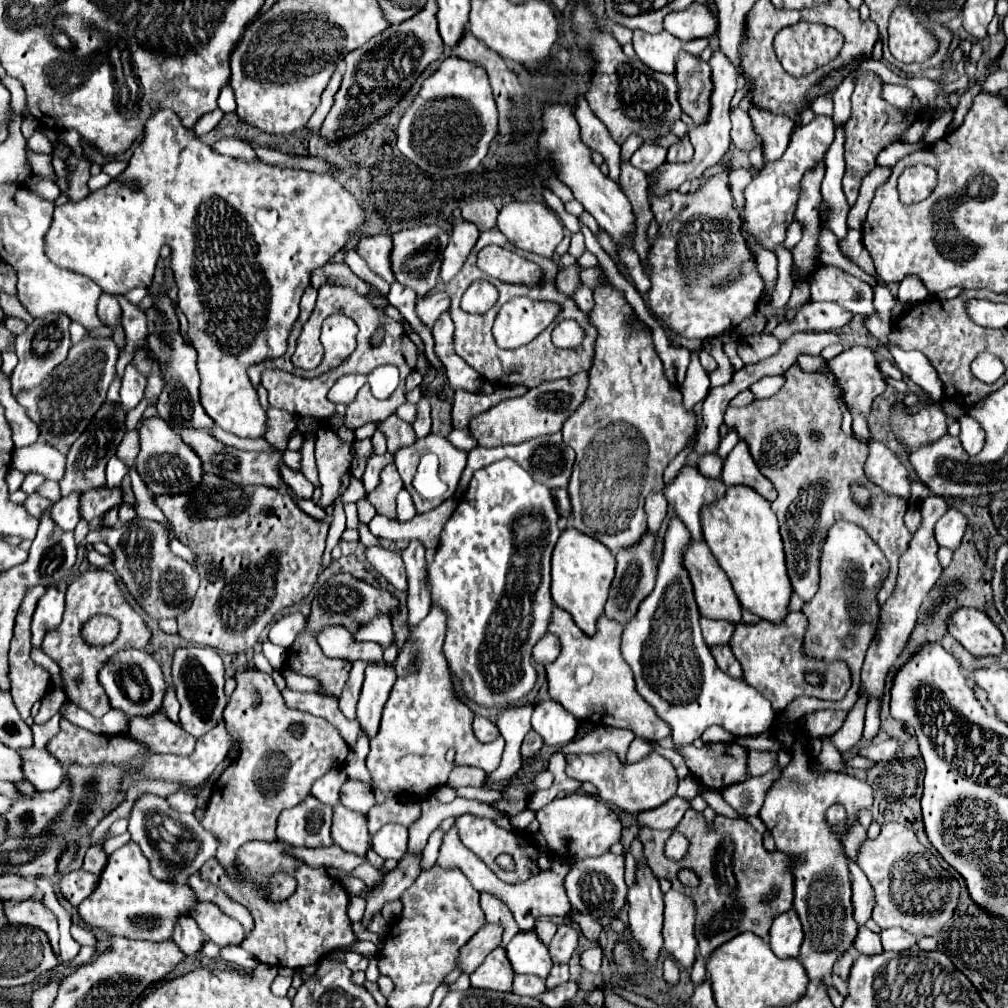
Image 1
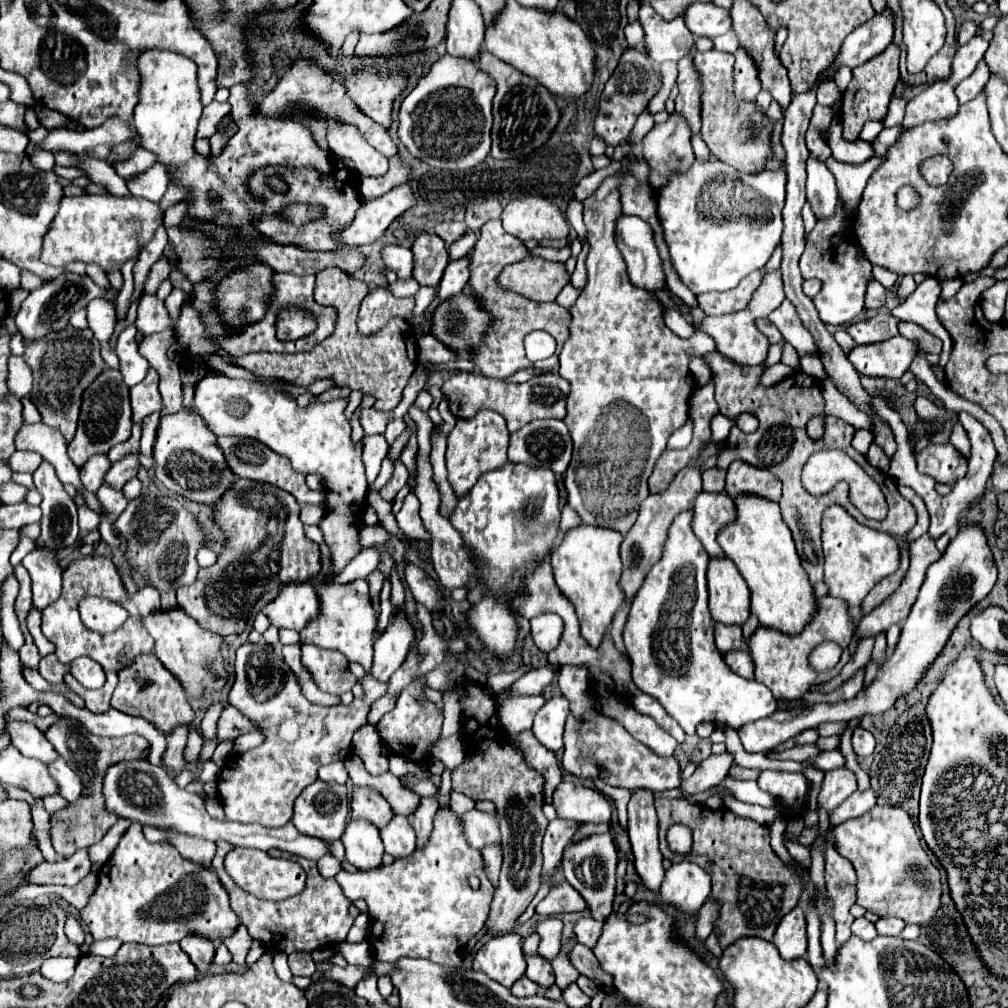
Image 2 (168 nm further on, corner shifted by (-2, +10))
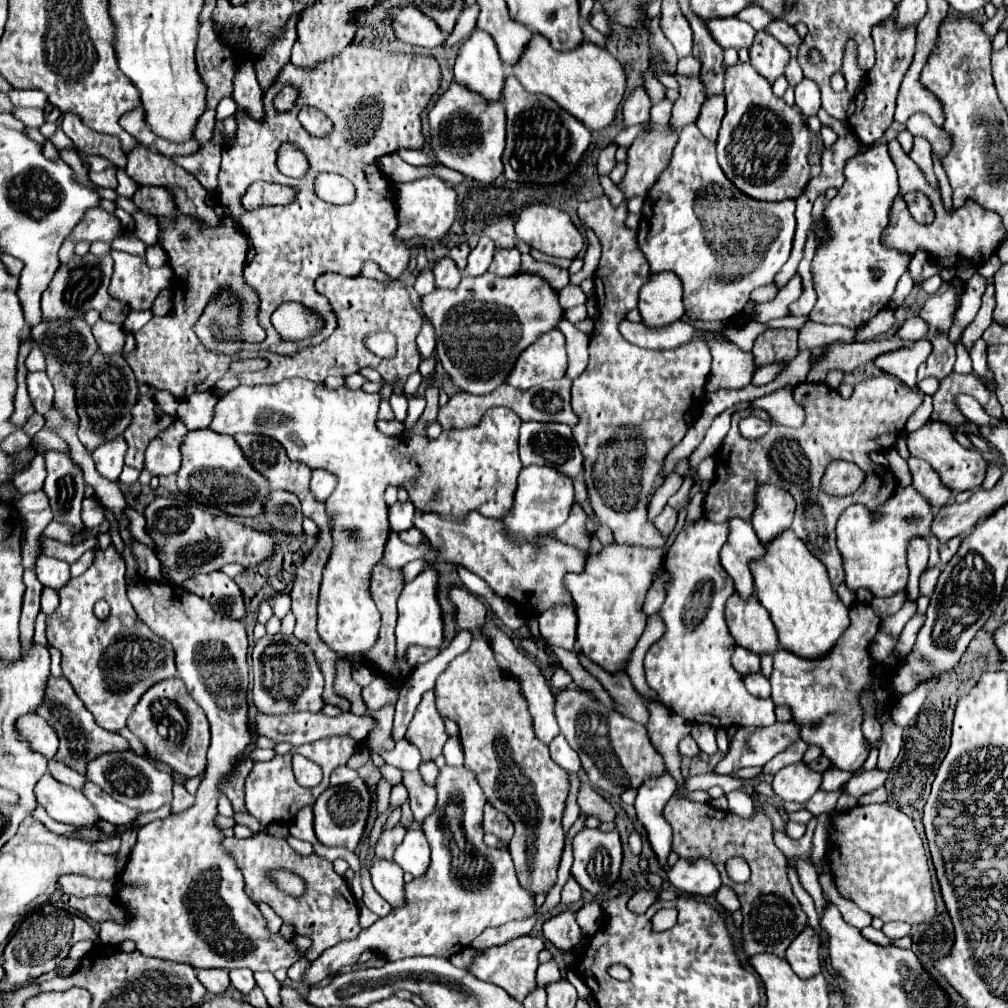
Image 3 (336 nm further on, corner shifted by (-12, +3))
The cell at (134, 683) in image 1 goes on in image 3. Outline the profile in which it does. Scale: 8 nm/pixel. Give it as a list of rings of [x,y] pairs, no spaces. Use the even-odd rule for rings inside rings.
[[[179,677],[153,685],[127,719],[127,729],[139,737],[151,759],[167,763],[173,771],[185,775],[187,779],[203,775],[207,763],[205,755],[209,749],[209,721]]]

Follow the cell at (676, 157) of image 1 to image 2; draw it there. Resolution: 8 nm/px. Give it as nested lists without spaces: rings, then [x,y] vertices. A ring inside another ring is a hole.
[[[691,56],[679,60],[679,76],[677,76],[677,86],[679,86],[679,98],[675,100],[675,112],[689,122],[691,134],[697,134],[701,128],[701,86],[699,86],[699,74],[691,62]]]

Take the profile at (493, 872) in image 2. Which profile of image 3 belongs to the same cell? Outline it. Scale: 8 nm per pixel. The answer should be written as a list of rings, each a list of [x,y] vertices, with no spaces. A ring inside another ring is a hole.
[[[491,803],[485,805],[483,815],[485,815],[485,817],[483,817],[483,831],[501,837],[501,839],[507,843],[507,841],[511,839],[511,835],[513,835],[513,825],[511,825],[509,817],[507,817],[505,813],[495,811]]]

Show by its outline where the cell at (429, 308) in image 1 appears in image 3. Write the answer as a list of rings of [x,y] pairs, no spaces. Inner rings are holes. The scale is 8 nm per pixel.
[[[481,235],[477,247],[469,253],[469,263],[467,263],[467,269],[463,271],[465,275],[471,275],[471,277],[479,277],[487,271],[487,267],[491,265],[491,259],[495,255],[495,243]]]

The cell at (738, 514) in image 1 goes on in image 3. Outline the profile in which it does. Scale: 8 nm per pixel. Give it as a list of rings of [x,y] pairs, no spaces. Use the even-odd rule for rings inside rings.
[[[791,529],[771,541],[767,555],[751,565],[751,573],[755,579],[755,595],[769,611],[785,651],[801,659],[819,659],[825,657],[847,631],[851,623],[849,609],[833,591],[825,565],[813,557],[807,545],[795,537]]]

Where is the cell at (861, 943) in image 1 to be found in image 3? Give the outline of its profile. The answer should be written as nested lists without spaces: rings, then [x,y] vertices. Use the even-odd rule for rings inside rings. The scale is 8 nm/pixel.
[[[869,925],[869,927],[865,927],[865,929],[861,929],[861,935],[863,935],[865,939],[869,939],[869,941],[877,943],[877,945],[889,945],[889,943],[891,943],[891,941],[889,941],[881,931],[873,929],[871,925]]]

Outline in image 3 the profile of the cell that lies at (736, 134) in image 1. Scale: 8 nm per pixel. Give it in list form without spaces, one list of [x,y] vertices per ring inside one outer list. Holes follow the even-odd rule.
[[[759,31],[755,35],[755,41],[749,49],[749,61],[751,65],[769,81],[773,83],[779,75],[783,75],[783,69],[787,67],[789,51],[785,45],[775,41],[767,31]]]

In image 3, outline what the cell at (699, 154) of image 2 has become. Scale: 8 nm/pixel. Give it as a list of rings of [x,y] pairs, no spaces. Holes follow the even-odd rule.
[[[723,93],[709,95],[697,117],[697,125],[703,131],[703,135],[707,135],[707,139],[713,141],[717,139],[717,131],[723,121],[723,115],[725,115],[725,95]]]

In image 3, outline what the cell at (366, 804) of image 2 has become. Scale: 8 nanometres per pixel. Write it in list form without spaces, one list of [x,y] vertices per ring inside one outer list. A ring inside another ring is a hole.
[[[399,823],[393,831],[383,831],[381,837],[379,837],[379,843],[377,843],[377,847],[375,847],[375,857],[393,861],[393,851],[395,851],[395,847],[403,841],[405,833],[407,833],[407,831],[403,829],[401,823]]]

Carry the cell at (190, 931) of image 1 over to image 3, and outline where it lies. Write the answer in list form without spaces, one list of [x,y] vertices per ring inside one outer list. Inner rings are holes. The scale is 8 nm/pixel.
[[[201,969],[197,971],[197,977],[203,983],[203,987],[213,995],[223,995],[231,985],[229,971],[225,969]]]

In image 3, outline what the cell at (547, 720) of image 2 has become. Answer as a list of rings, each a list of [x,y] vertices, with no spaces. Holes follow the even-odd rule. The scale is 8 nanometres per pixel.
[[[563,735],[555,737],[555,741],[549,745],[549,749],[551,749],[551,757],[555,759],[555,763],[559,767],[563,767],[569,773],[579,773],[581,771],[579,755],[567,745],[567,741],[565,741]]]

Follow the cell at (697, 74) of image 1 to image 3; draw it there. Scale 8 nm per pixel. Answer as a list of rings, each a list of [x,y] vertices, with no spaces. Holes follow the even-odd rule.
[[[749,63],[727,67],[725,73],[727,113],[719,129],[717,157],[727,179],[747,197],[757,201],[797,199],[809,179],[811,167],[807,161],[811,133],[797,107],[789,107],[775,97],[771,85]],[[741,125],[741,135],[733,135]]]

